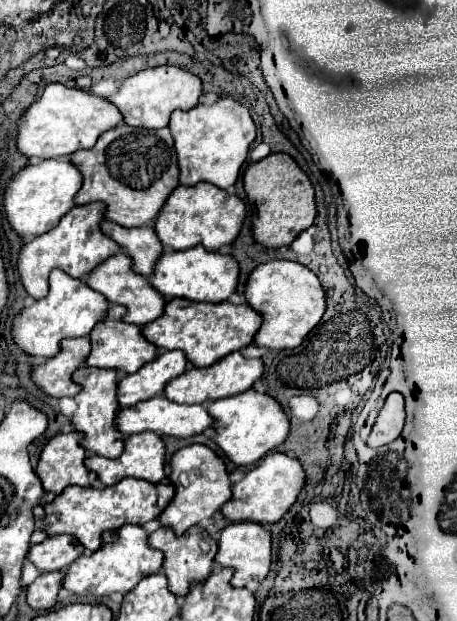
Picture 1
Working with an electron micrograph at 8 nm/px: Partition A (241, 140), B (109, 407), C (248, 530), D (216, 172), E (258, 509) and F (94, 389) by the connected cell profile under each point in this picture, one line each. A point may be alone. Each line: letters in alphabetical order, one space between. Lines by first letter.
A D
B F
C
E

